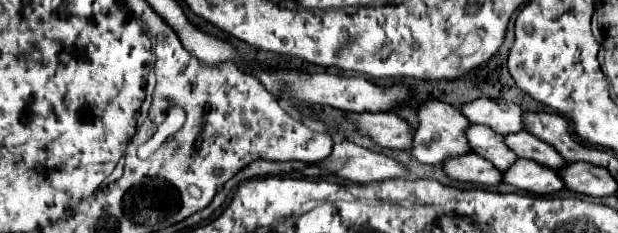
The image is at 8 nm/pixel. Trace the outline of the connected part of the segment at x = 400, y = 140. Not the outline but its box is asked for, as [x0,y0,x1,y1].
[351,112,413,150]

